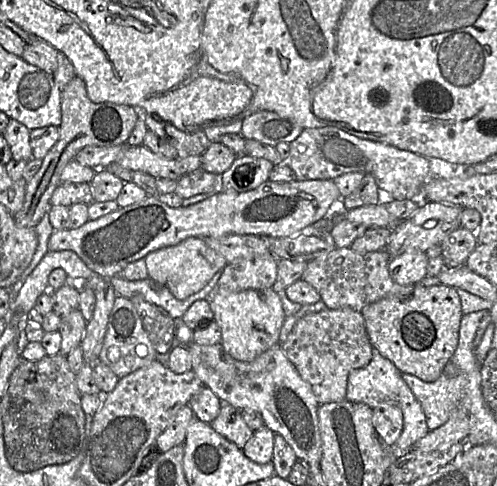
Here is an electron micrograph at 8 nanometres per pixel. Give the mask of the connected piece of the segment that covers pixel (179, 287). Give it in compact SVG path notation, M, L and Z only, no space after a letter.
M189 237L175 246L161 248L145 257L148 278L167 287L178 300L184 300L200 291L228 264L226 259L211 249L202 238Z

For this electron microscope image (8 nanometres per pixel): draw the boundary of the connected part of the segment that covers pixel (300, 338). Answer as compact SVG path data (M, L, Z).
M350 308L326 309L302 317L280 347L300 377L311 385L319 405L346 399L349 373L367 366L374 349L362 312Z

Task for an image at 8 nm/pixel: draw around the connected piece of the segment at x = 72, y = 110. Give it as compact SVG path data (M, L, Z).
M75 76L61 90L61 124L59 138L42 160L39 171L25 183L25 199L19 212L13 215L17 226L35 228L48 214L50 199L54 190L60 185L60 175L64 167L75 155L87 146L118 146L127 142L140 112L127 105L111 102L94 103L87 96L84 80Z

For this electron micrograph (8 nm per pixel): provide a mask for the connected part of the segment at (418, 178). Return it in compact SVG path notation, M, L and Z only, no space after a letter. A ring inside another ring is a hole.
M335 127L307 128L289 143L288 166L298 181L333 180L341 175L358 172L371 174L378 185L379 203L415 199L430 179L428 159L411 151L372 140L361 139Z

